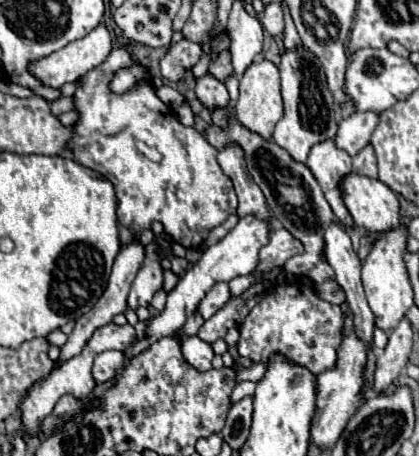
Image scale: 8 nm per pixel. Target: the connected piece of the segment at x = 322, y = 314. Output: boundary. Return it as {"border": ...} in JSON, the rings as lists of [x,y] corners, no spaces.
{"border":[[[294,280],[292,284],[276,284],[266,298],[252,308],[252,312],[246,316],[244,324],[240,324],[240,340],[238,340],[238,352],[240,356],[248,356],[254,362],[268,362],[268,358],[276,352],[282,352],[288,360],[306,366],[312,374],[320,374],[336,364],[336,350],[342,342],[342,316],[340,308],[336,304],[324,302],[316,296],[314,288],[308,284],[308,280]]]}

